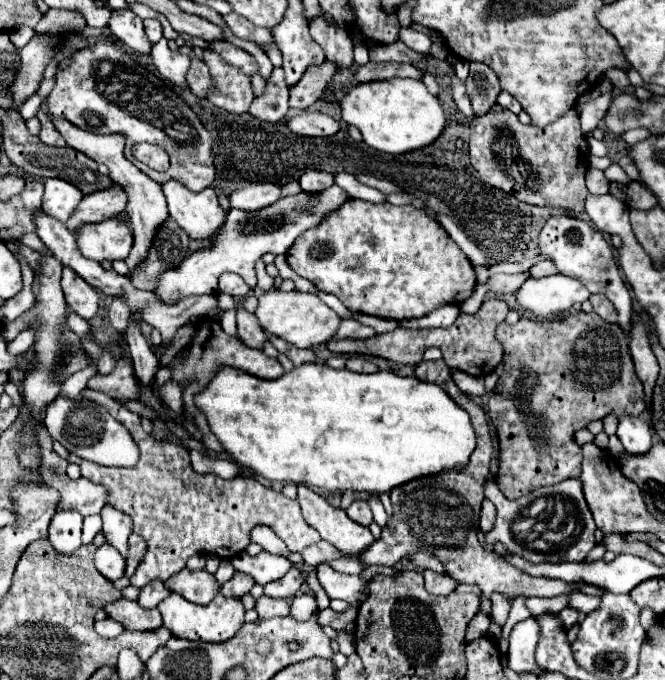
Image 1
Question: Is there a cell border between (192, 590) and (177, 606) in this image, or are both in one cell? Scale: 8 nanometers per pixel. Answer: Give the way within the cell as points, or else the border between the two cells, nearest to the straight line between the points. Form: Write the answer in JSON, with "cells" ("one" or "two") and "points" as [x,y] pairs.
{"cells":"two","points":[[171,591],[181,594],[188,602],[202,606],[212,602],[219,593]]}

